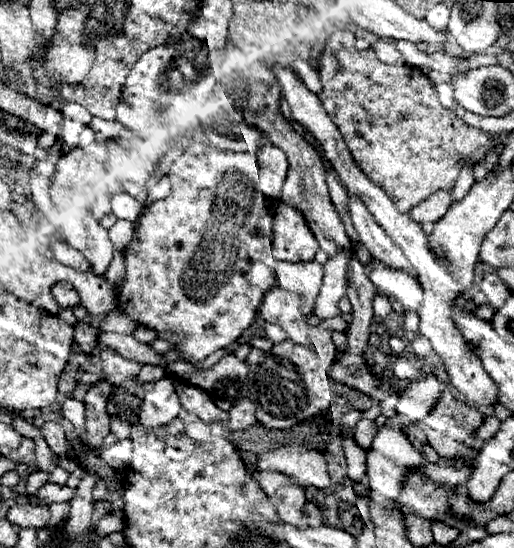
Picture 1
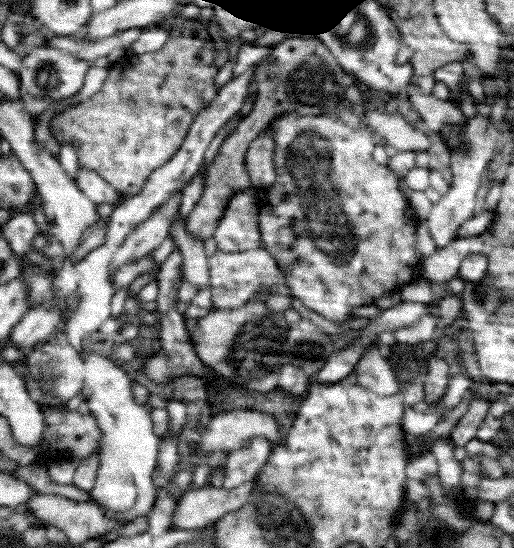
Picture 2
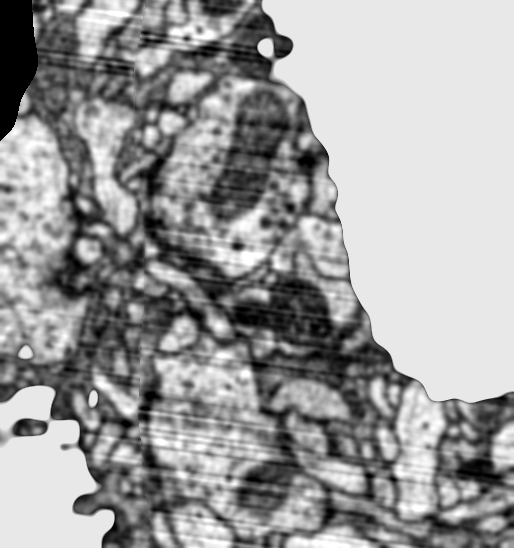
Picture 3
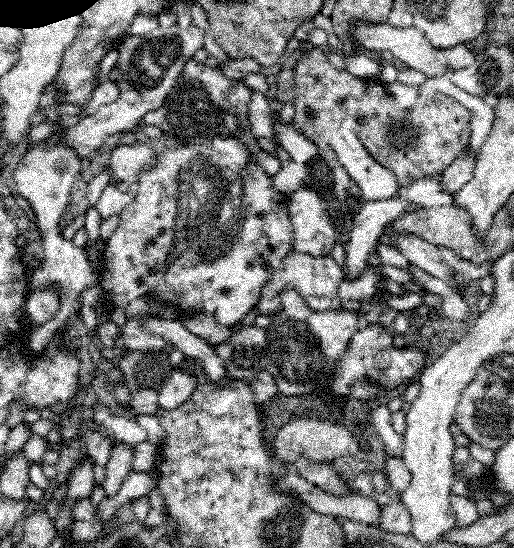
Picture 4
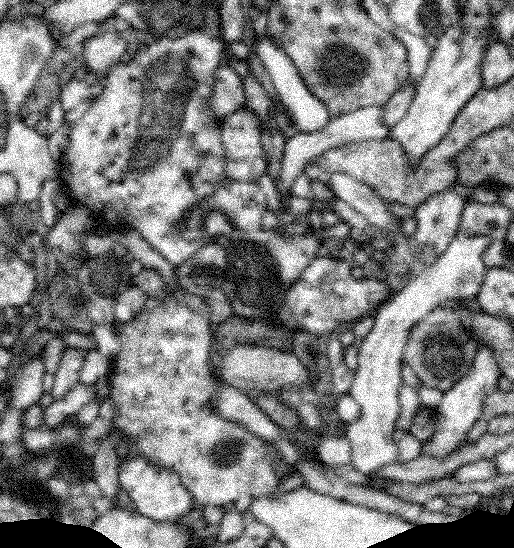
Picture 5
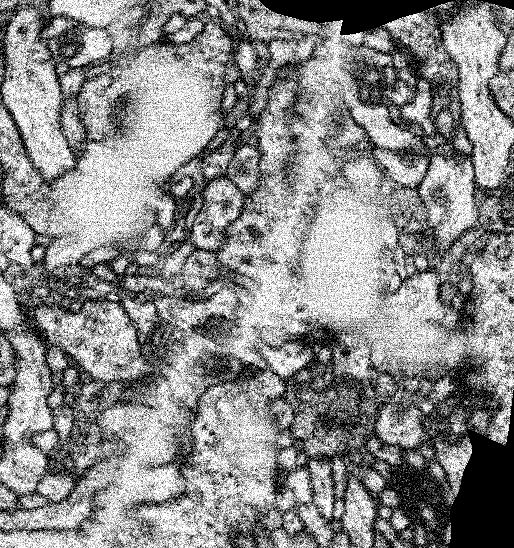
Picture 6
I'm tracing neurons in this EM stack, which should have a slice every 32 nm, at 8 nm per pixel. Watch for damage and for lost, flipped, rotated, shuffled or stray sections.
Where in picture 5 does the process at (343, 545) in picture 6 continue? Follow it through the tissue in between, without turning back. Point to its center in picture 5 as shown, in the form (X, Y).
(33, 416)

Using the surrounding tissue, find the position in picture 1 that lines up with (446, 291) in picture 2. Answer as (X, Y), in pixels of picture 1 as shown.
(91, 322)

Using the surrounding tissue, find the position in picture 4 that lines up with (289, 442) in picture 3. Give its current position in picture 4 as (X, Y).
(301, 480)

